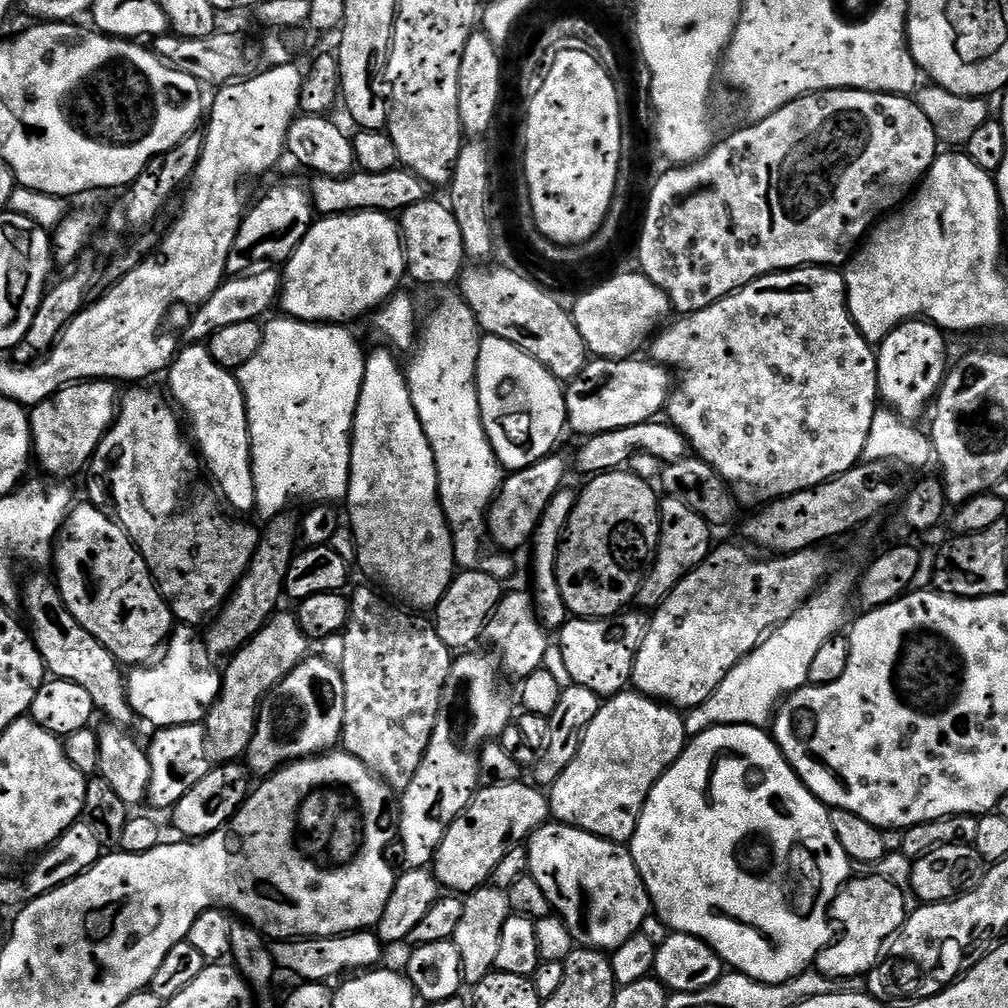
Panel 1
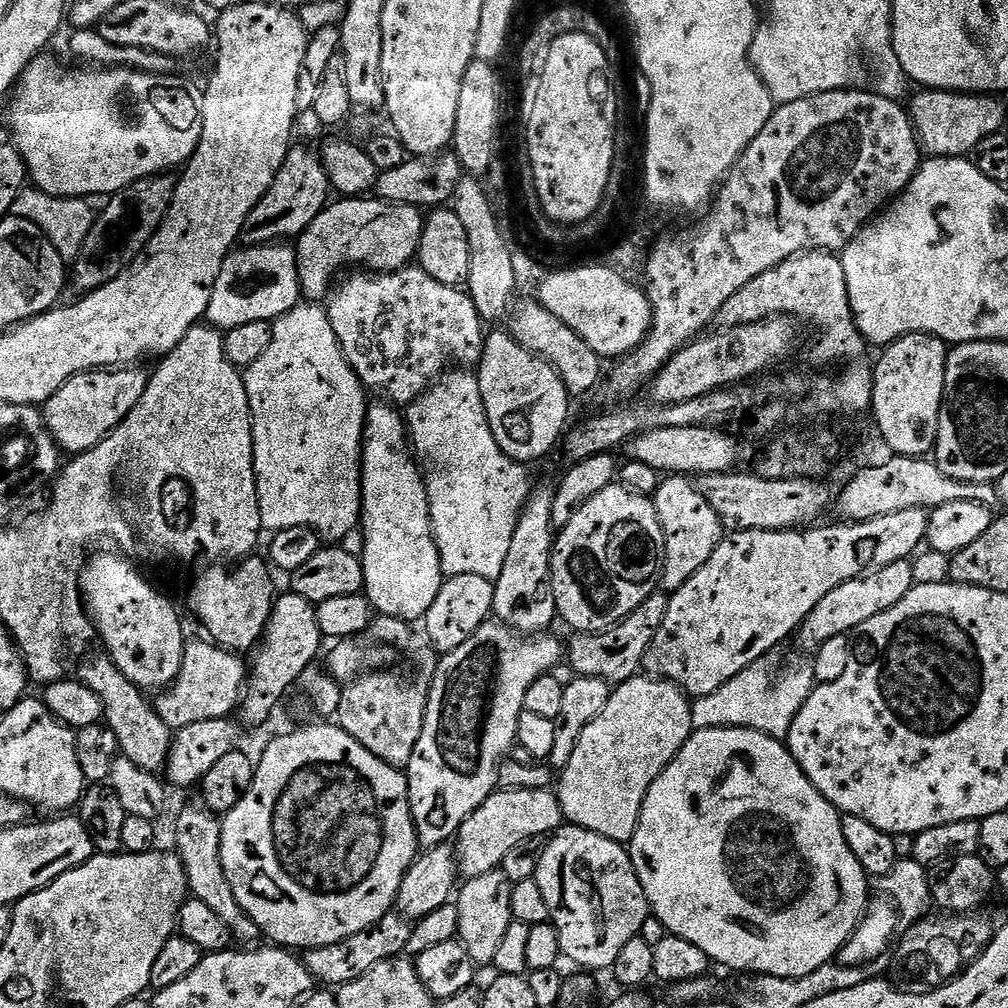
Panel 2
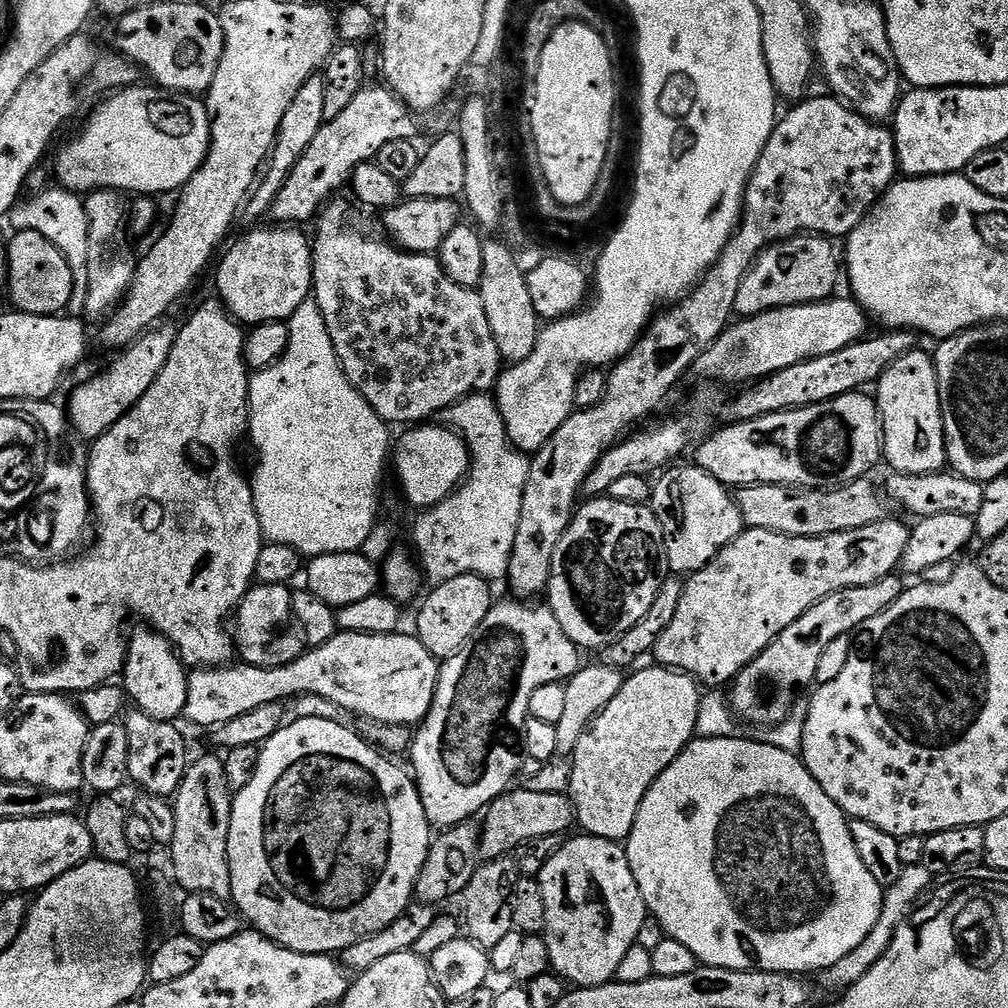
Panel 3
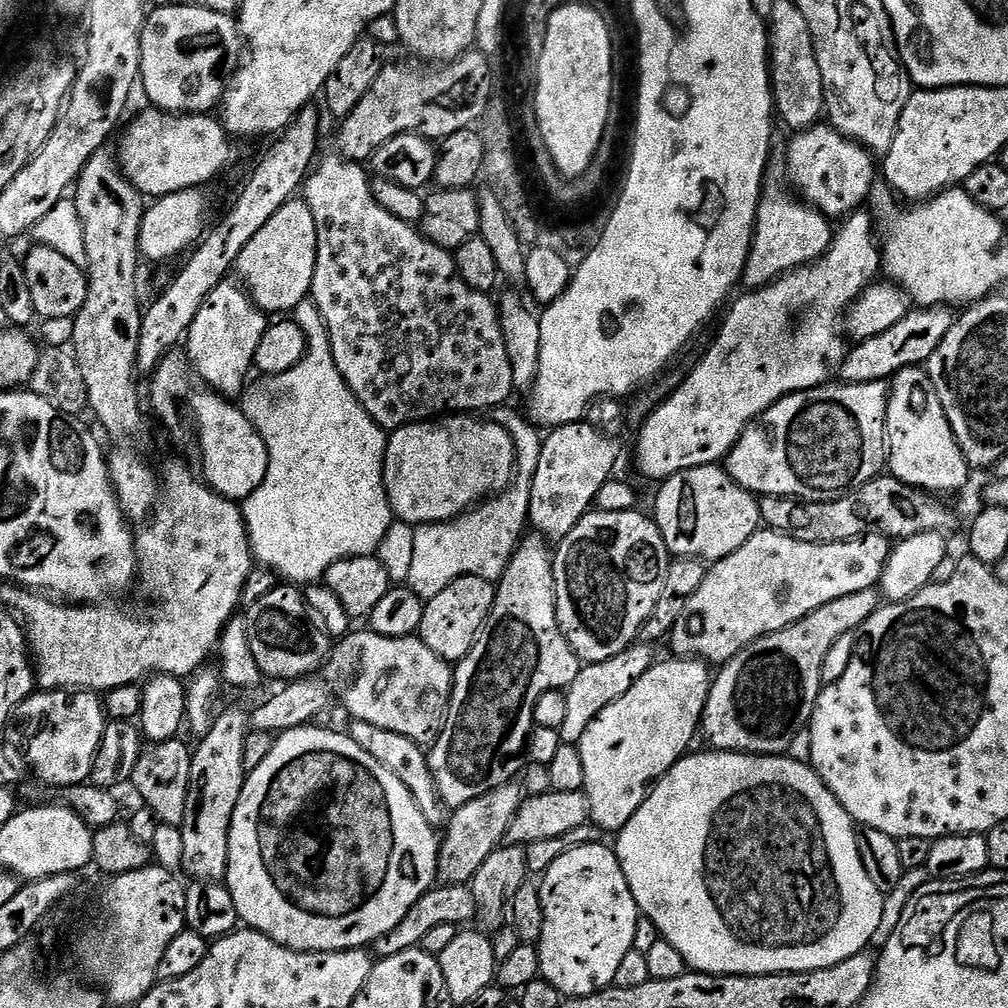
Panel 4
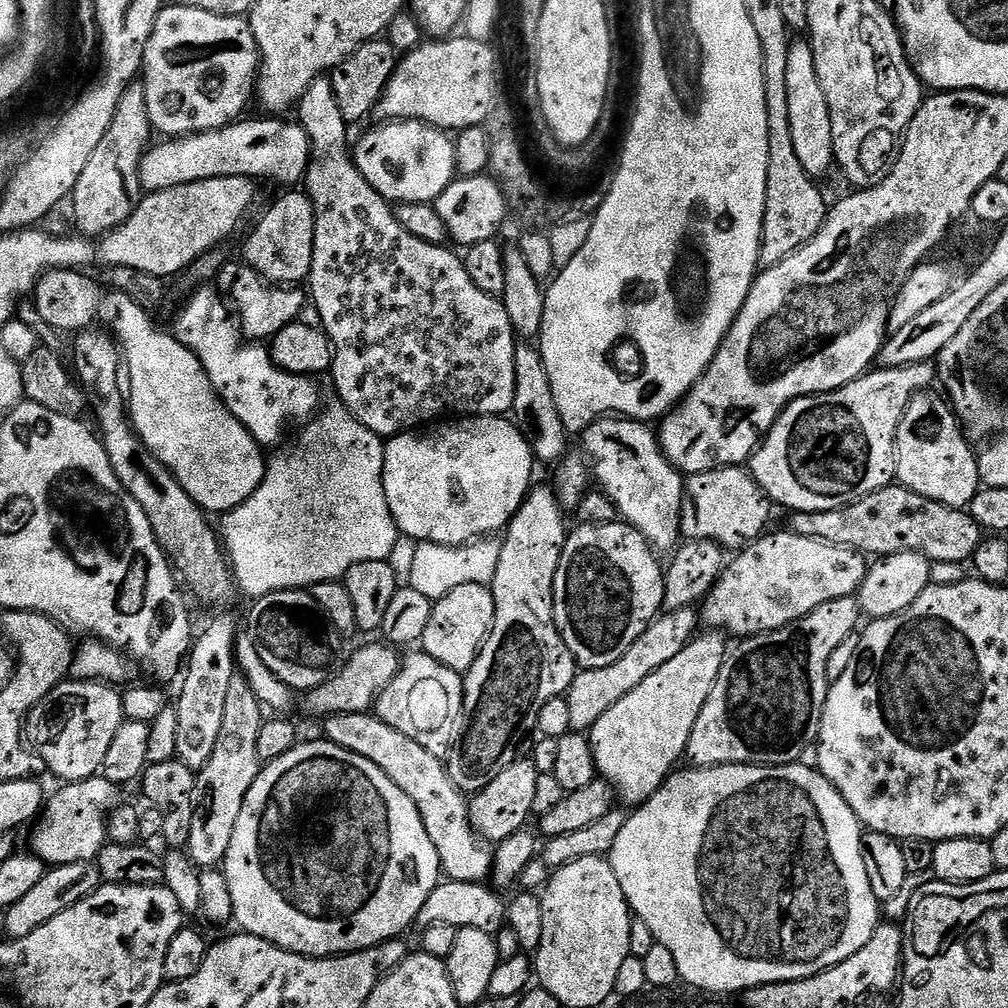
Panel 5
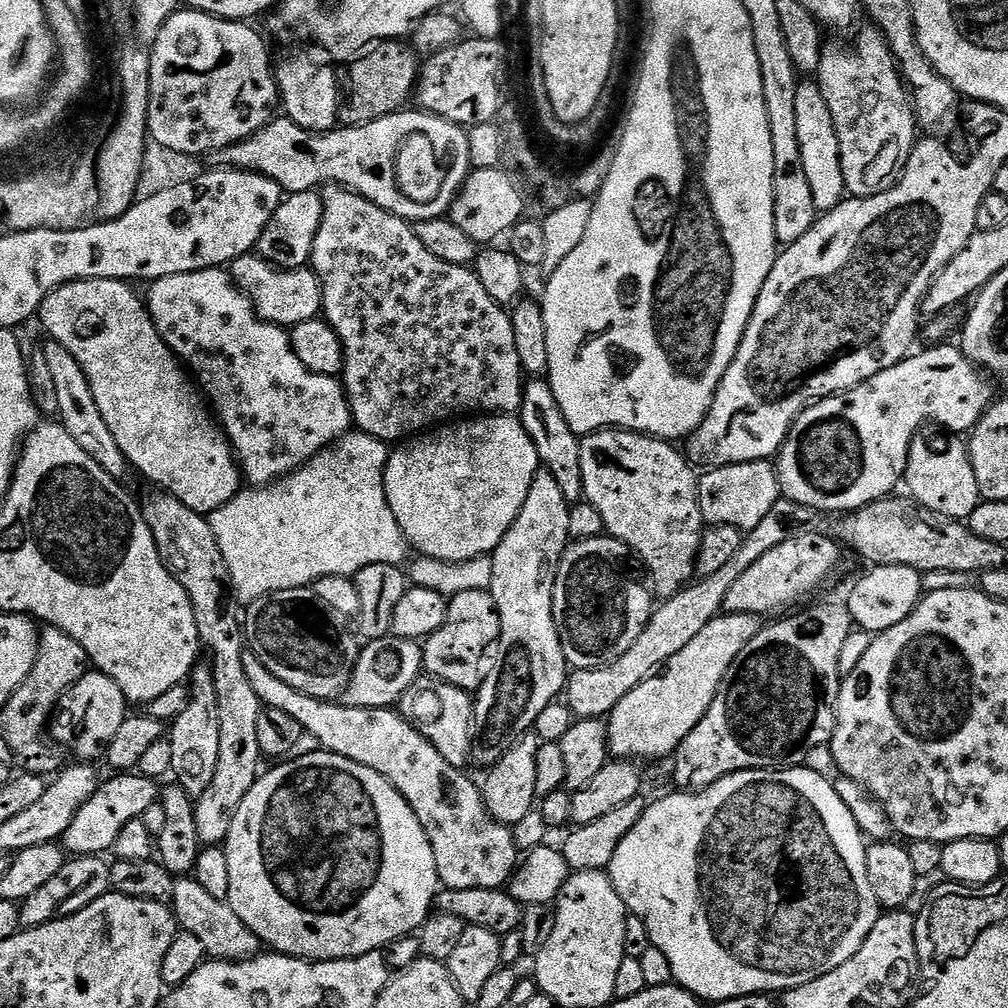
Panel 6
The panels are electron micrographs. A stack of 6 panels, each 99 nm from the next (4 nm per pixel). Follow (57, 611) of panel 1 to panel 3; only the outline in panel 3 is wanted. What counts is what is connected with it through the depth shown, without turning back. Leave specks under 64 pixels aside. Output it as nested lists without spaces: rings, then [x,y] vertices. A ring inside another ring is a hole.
[[[139,710],[129,711],[122,723],[130,746],[129,781],[133,785],[136,783],[149,796],[175,797],[190,763],[188,744],[176,729],[177,725],[167,720],[155,720]]]

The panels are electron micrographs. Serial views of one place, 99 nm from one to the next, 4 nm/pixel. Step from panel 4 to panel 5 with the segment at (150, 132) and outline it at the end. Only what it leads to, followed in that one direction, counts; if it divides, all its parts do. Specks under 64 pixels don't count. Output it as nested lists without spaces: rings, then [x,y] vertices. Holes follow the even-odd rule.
[[[249,118],[241,119],[239,122],[229,124],[226,128],[220,128],[216,132],[198,132],[194,136],[177,136],[175,138],[165,139],[164,144],[153,143],[149,147],[148,151],[144,153],[142,162],[140,163],[140,187],[145,193],[149,192],[161,192],[162,190],[170,190],[174,186],[182,186],[183,184],[193,184],[194,182],[202,182],[203,180],[209,180],[210,178],[226,178],[227,176],[247,176],[249,178],[257,178],[261,176],[264,180],[277,180],[280,184],[288,184],[284,186],[296,186],[296,184],[305,179],[308,171],[308,165],[310,163],[310,145],[308,143],[308,136],[304,132],[304,129],[300,127],[299,123],[292,122],[287,124],[284,118],[264,118],[268,120],[248,120]]]

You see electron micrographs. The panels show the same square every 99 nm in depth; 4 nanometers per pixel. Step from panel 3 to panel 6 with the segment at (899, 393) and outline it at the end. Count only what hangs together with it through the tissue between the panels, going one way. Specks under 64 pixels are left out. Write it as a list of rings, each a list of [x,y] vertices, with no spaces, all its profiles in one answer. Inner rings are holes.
[[[936,426],[921,428],[910,442],[903,483],[906,488],[908,484],[907,495],[916,503],[951,520],[967,521],[971,512],[982,502],[968,457],[967,443],[959,435],[949,434]]]

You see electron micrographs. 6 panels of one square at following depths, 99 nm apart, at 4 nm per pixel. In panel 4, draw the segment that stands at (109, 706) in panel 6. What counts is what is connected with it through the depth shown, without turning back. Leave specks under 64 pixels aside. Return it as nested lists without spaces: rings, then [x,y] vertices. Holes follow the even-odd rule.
[[[36,690],[24,699],[9,718],[7,735],[16,736],[24,747],[24,756],[36,771],[37,781],[45,780],[53,789],[85,783],[91,777],[94,758],[102,742],[106,723],[103,699],[91,690]]]

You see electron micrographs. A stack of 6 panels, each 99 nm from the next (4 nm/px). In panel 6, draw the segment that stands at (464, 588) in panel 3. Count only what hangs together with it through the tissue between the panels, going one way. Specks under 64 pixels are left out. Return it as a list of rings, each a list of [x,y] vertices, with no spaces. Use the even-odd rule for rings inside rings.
[[[462,590],[448,600],[446,618],[434,634],[423,641],[424,672],[427,675],[445,680],[450,686],[461,688],[472,694],[480,687],[484,655],[500,639],[500,611],[494,602],[491,591]]]

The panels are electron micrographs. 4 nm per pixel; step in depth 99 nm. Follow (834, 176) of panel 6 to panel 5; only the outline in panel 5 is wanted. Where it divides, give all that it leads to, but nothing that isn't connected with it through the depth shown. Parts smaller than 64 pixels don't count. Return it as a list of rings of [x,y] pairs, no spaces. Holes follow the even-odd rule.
[[[796,38],[789,43],[786,54],[786,95],[790,112],[790,134],[794,137],[794,151],[802,162],[802,170],[813,178],[821,178],[833,171],[832,135],[830,134],[830,106],[826,106],[826,94],[822,94],[822,82],[818,82],[818,69],[814,66],[814,50],[807,39]]]

